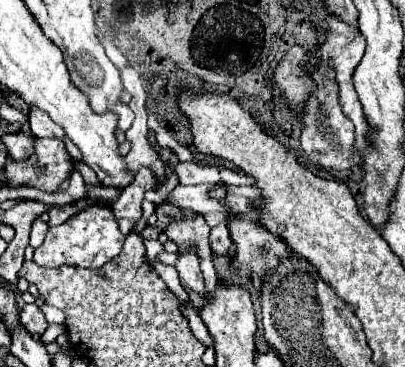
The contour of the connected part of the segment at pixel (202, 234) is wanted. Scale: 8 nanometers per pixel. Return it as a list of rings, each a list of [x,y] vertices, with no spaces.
[[[201,214],[195,216],[195,220],[181,220],[171,224],[165,234],[179,246],[179,250],[187,250],[191,244],[197,244],[199,258],[201,258],[201,270],[205,276],[205,288],[211,294],[219,282],[219,276],[211,262],[211,248],[209,248],[209,226]]]

